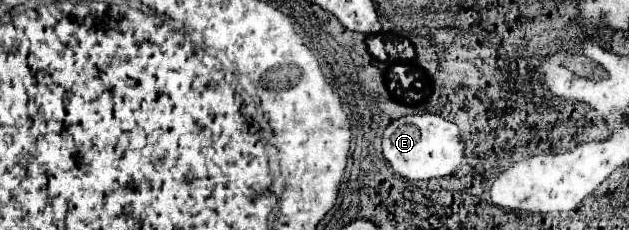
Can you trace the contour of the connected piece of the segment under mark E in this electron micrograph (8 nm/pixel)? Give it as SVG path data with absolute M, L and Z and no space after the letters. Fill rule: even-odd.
M405 115L389 123L383 133L383 157L391 163L393 171L405 179L433 179L451 175L463 161L465 145L455 123L439 115Z

